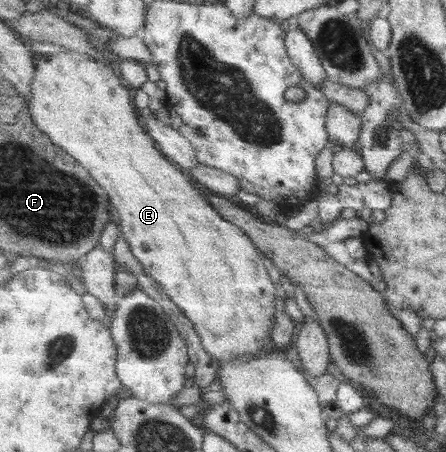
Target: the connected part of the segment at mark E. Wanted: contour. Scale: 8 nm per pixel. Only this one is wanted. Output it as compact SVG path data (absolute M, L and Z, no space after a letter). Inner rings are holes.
M62 51L54 54L45 54L37 56L35 61L36 72L31 82L32 98L29 106L32 117L36 121L36 125L43 130L54 144L60 145L70 156L79 160L90 172L92 178L106 190L110 195L111 204L117 209L121 218L121 232L123 237L132 249L133 256L142 263L146 274L157 280L164 289L164 292L180 307L184 314L194 323L197 333L200 335L203 347L216 359L233 359L238 357L253 357L262 351L270 351L276 345L272 340L272 331L275 330L276 324L276 292L278 289L274 286L274 282L270 280L270 274L262 262L262 256L257 246L246 236L239 225L232 224L232 221L226 222L218 210L212 208L211 202L208 202L202 196L203 185L192 178L187 172L181 170L178 165L171 161L158 147L157 142L144 132L132 100L130 100L130 92L128 88L122 84L122 80L114 74L112 68L106 66L103 61L97 61L89 57L87 54L77 53L76 51Z

